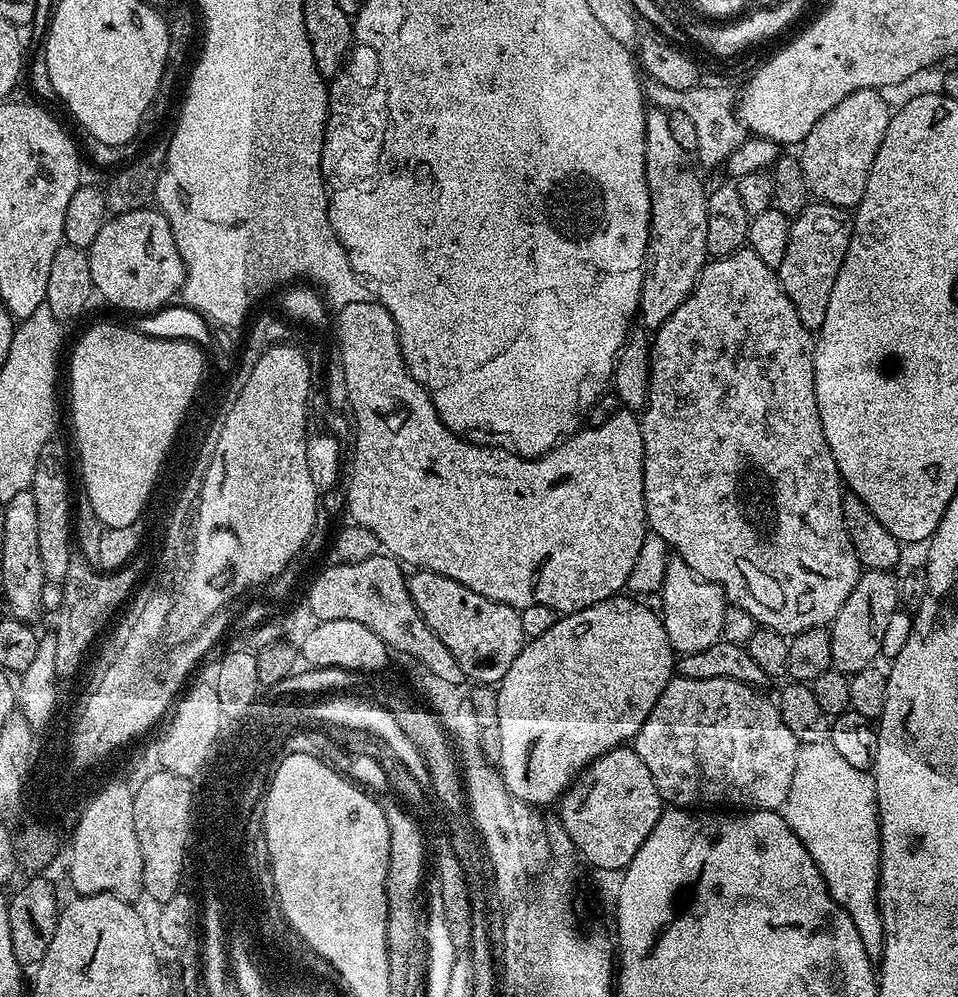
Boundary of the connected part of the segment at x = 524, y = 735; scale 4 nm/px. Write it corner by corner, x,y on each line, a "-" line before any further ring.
621,594
598,602
594,606
586,606
586,610
561,615
554,622
554,626
546,630
546,634
529,639
525,643
518,658
514,658
514,666
510,666
510,670
506,670
506,674
500,679
496,692
497,720
495,722
495,727
499,729
501,746
498,771
504,777
508,793
521,805
552,803
555,805
568,792
574,777
583,772
592,761
609,752
611,748
618,748
635,741
638,730
642,730
642,724
646,722
650,710
654,710
662,690
666,690
674,675
674,651
670,638
667,637
661,617
655,611
652,613
644,604
647,603
631,595

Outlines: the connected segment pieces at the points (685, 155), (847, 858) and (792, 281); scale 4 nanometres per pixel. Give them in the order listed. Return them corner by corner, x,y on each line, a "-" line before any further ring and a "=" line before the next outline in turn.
649,107
646,114
646,182
652,195
652,225
648,231
648,259
638,309
649,330
662,327
666,318
682,306
710,259
706,250
708,192
695,167
690,153
682,150
672,137
668,112
=
831,742
801,744
798,750
798,766
794,766
794,782
790,782
790,794
786,794
782,815
785,822
790,826
790,830
794,830
794,834
798,834
802,846
806,846
810,858
814,858
818,870
826,882
828,892
832,895
832,901
843,908
845,914
854,922
854,926
862,938
862,946
866,946
866,954
873,962
879,961
884,950
884,924
880,920
880,906
878,903
880,890
880,811
878,810
878,798
876,797
875,775
871,771
863,772
854,766
850,766
850,762
846,762
846,758
842,758
842,754
838,754
838,750
834,750
=
819,202
809,203
808,207
792,220
790,242
786,242
786,258
782,258
778,275
785,294
790,298
790,302
794,302
794,310
798,310
802,326
806,326
813,334
819,332
822,322
826,322
826,305
830,303
830,290
834,290
834,278
838,278
838,270
850,246
852,222
853,217
845,209

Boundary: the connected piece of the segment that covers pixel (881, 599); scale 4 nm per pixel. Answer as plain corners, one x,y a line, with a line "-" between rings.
861,571
854,590
850,590
850,598
842,602
842,610
838,610
830,625
832,668
835,671
851,674
877,663
882,650
882,634
890,623
890,617
901,607
901,581
892,575
891,571

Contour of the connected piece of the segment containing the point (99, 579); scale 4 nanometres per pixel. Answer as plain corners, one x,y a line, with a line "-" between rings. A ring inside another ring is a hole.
73,558
70,562
70,570
66,570
66,578
62,585
64,601
58,613
60,621
57,622
56,629
54,629
56,638
54,670
57,681
64,682
64,680
70,679
83,666
84,655
87,654
88,647
95,642
96,635
103,630
104,623
108,619
111,621
121,611
125,601
133,595
138,584
136,579
139,578
140,572
132,567
125,566
107,573
93,568
83,558

